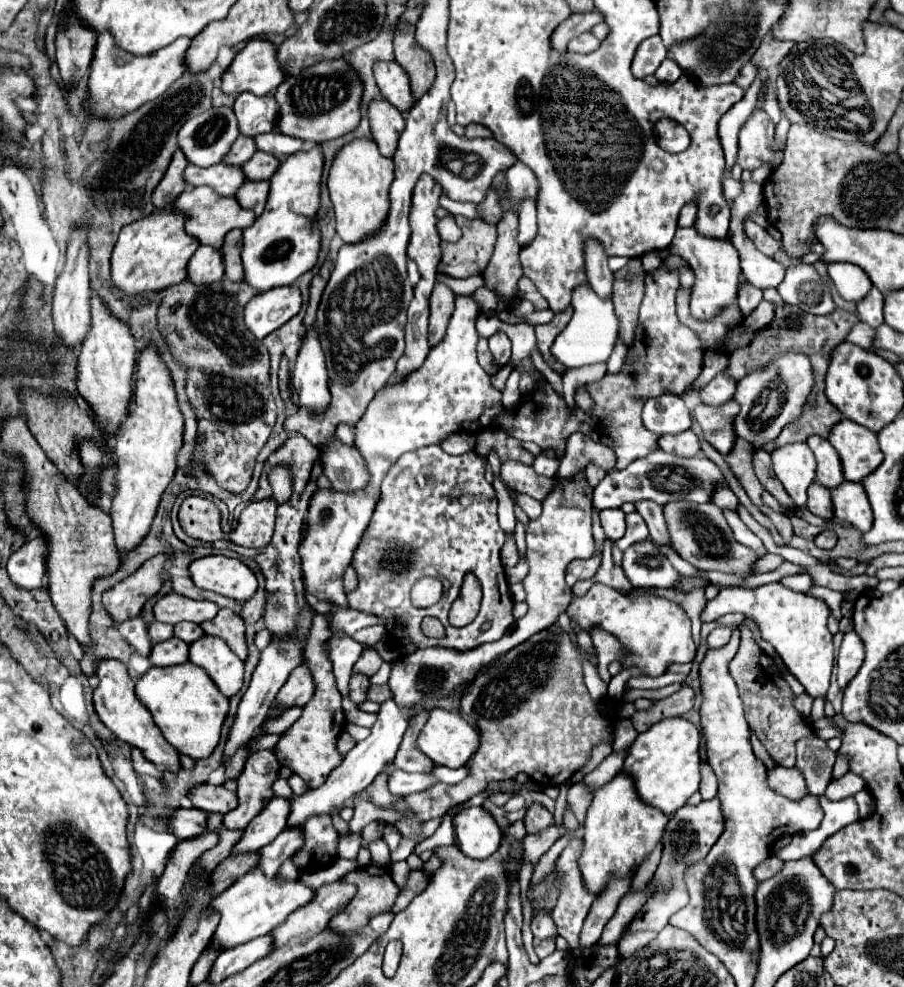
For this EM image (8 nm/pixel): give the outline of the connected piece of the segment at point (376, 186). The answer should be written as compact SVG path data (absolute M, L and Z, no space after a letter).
M355 139L335 157L329 171L329 193L335 205L337 235L343 243L361 243L381 231L389 213L389 187L393 183L393 159L381 157L375 141Z

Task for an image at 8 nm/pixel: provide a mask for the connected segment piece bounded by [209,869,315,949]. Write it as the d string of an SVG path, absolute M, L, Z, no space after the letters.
M253 869L245 877L237 879L227 891L223 891L221 895L217 895L213 899L211 907L215 911L219 911L221 921L219 921L219 927L217 927L209 947L211 949L231 949L245 941L251 941L253 937L267 935L281 921L285 921L289 913L293 913L295 909L313 901L313 897L315 897L315 891L297 879L287 881L277 875L267 877L261 869Z

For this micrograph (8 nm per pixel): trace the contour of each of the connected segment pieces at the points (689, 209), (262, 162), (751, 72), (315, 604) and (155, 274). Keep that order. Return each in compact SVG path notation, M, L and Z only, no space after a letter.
M689 201L683 209L681 209L681 215L679 215L679 227L689 227L695 223L695 217L697 217L697 201Z
M257 151L249 163L243 165L247 179L251 181L261 181L261 179L271 179L273 173L277 171L277 167L281 165L281 161L277 157L273 157L271 153L263 153Z
M745 65L743 69L741 69L741 73L739 73L739 77L737 77L737 85L741 85L743 89L747 89L751 83L753 83L753 79L755 79L755 75L757 75L757 65Z
M304 588L305 596L308 603L320 614L328 615L331 610L331 606L326 601L319 601L316 597L311 595L306 588Z
M163 209L151 213L131 225L121 229L119 241L111 257L111 277L113 283L129 293L151 293L161 291L169 285L177 285L187 279L187 263L199 247L199 241L185 231L185 213L179 209Z

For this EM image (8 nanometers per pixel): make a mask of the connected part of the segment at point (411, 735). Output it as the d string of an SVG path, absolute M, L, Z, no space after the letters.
M417 717L417 721L413 721L413 725L409 725L405 737L403 737L403 743L401 743L401 749L397 751L397 757L395 757L395 767L401 769L401 771L409 771L409 773L431 773L435 763L419 751L417 747L417 737L425 725L427 717Z

